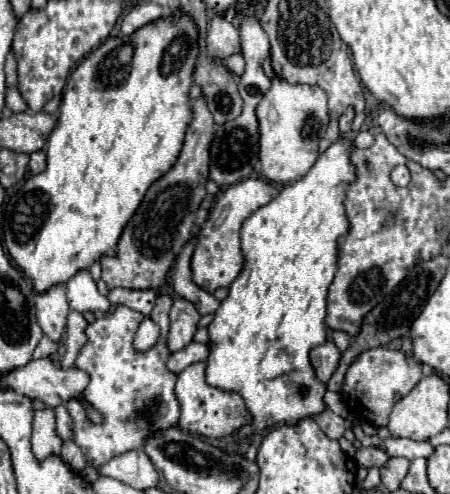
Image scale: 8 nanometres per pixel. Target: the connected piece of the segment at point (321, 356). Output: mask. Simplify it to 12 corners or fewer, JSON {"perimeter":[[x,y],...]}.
{"perimeter":[[333,342],[311,350],[317,378],[327,384],[341,352]]}

